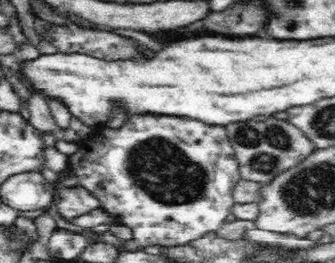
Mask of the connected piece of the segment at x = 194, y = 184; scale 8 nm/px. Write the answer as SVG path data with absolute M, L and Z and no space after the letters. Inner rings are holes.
M138 117L138 119L128 119L122 127L118 129L96 129L95 134L89 139L82 139L78 142L80 150L69 157L68 169L78 178L78 185L87 189L94 197L99 199L101 208L109 213L113 223L116 225L126 225L132 229L134 239L139 247L180 247L188 245L194 240L204 237L209 232L216 232L230 215L230 208L234 205L233 189L241 180L239 174L239 163L236 160L233 147L228 141L224 127L210 127L206 123L198 123L194 119L170 119L170 117Z

